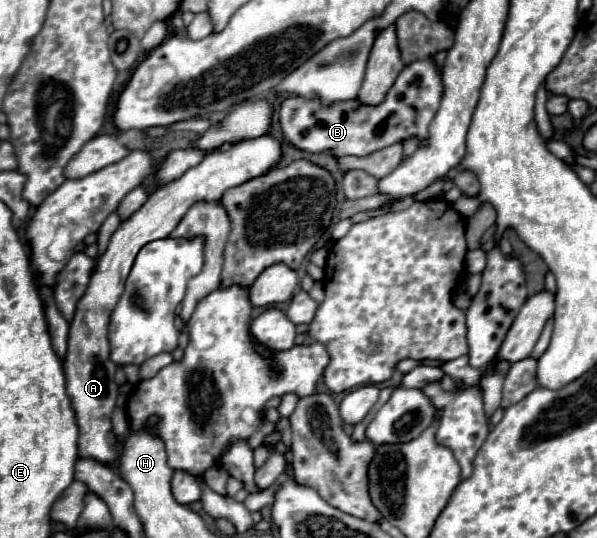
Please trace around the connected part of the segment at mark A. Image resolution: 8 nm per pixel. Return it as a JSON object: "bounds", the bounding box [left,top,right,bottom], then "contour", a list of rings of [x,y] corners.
{"bounds":[64,136,280,464],"contour":[[[260,136],[254,140],[240,142],[232,146],[228,152],[208,154],[200,164],[186,170],[180,178],[158,186],[148,200],[110,236],[108,248],[104,254],[96,258],[94,272],[90,276],[88,288],[84,296],[76,304],[74,318],[70,322],[68,332],[68,352],[64,356],[64,372],[66,372],[66,392],[72,398],[72,408],[76,412],[80,438],[78,438],[78,458],[92,458],[100,464],[114,464],[120,456],[120,444],[112,432],[112,412],[118,396],[118,384],[114,380],[116,364],[110,360],[108,346],[108,320],[110,312],[118,304],[122,294],[122,286],[130,266],[134,262],[134,254],[154,238],[166,238],[188,212],[194,202],[200,200],[218,200],[228,188],[234,188],[250,178],[256,178],[276,166],[280,158],[280,144],[270,136]]]}

